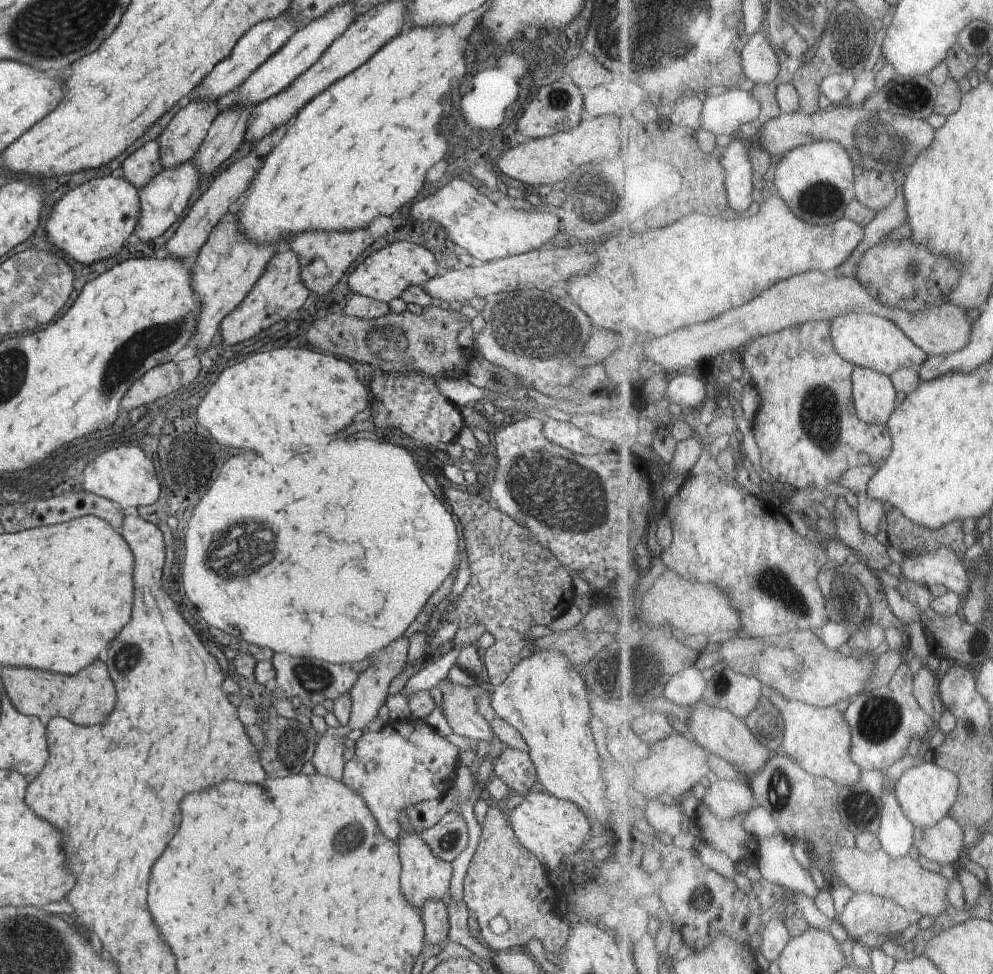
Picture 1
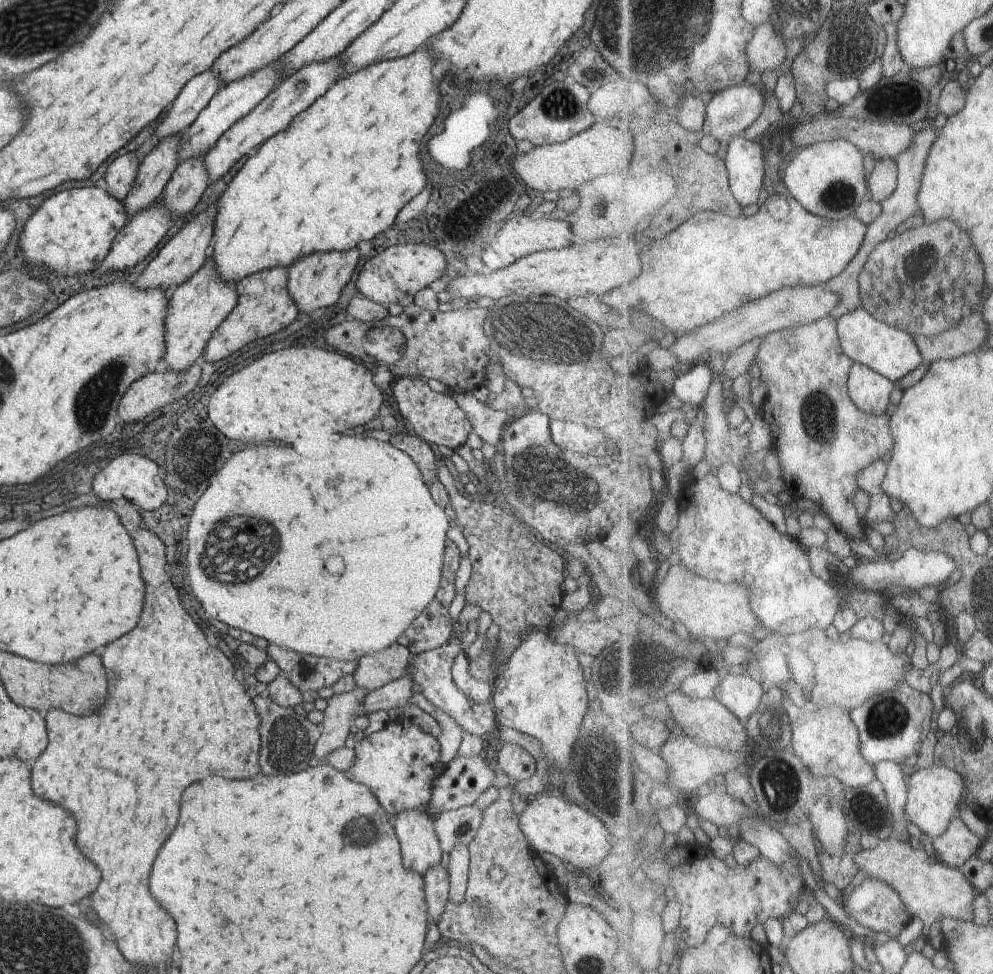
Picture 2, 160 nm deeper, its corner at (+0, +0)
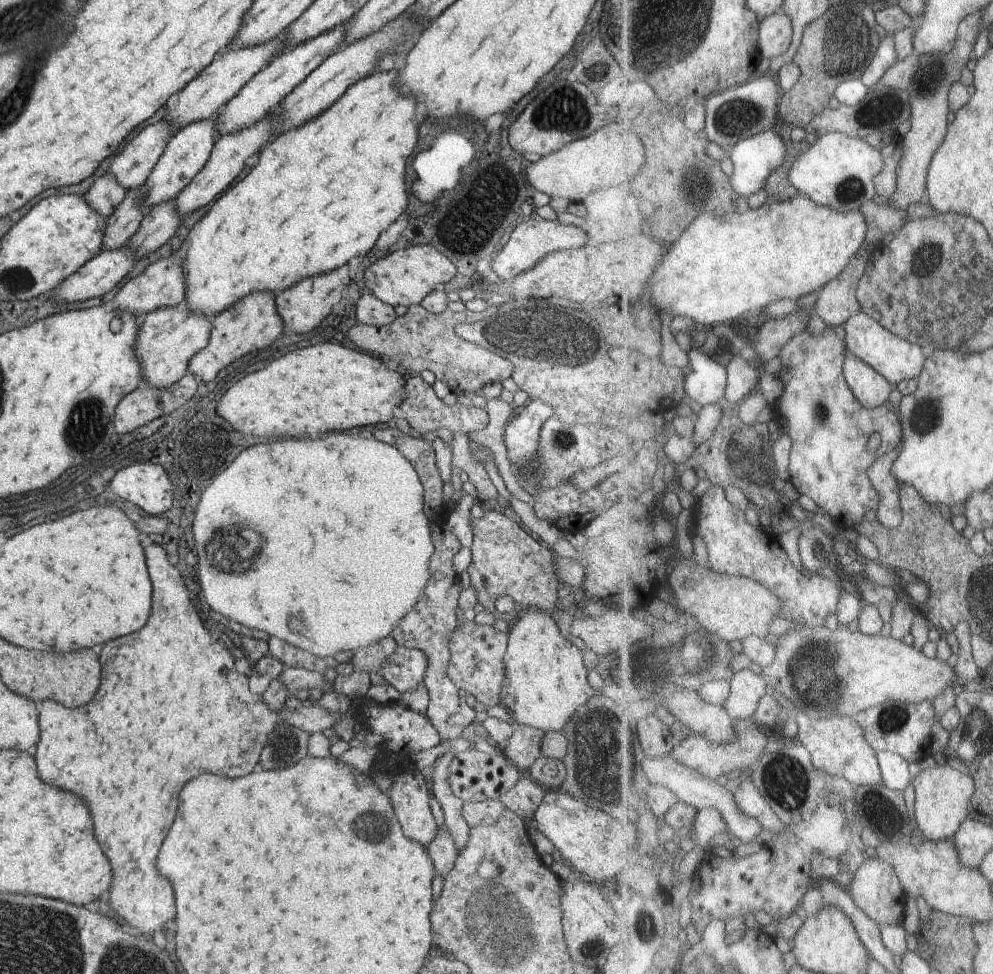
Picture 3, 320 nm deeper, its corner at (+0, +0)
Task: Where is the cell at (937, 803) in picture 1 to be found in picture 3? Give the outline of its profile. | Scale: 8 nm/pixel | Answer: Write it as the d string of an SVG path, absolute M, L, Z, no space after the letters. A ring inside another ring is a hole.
M936 765L922 771L913 780L915 788L916 820L920 830L923 832L923 839L940 841L954 837L964 822L971 816L969 802L977 792L975 778L971 774L965 774L961 770L955 770L953 766Z

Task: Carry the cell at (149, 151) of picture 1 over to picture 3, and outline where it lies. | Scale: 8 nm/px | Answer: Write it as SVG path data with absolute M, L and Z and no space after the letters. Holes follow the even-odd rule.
M105 172L91 184L83 195L85 204L101 217L107 218L123 200L126 190L121 188L114 177Z

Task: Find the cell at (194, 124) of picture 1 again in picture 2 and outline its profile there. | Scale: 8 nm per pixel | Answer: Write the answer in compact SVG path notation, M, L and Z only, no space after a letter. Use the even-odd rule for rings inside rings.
M180 134L164 138L140 162L131 188L125 198L120 200L127 220L159 200L178 164L176 148L180 143Z

